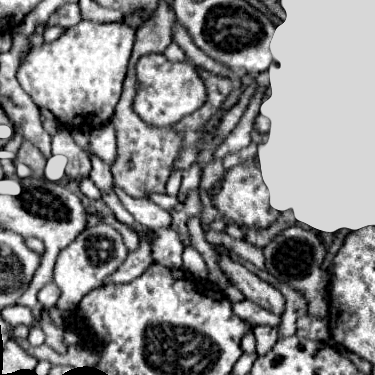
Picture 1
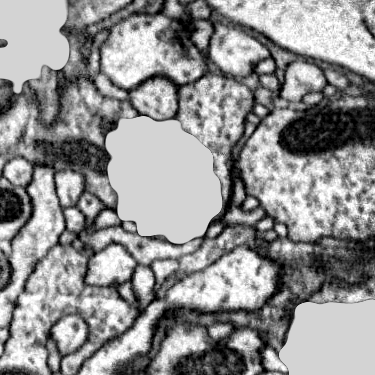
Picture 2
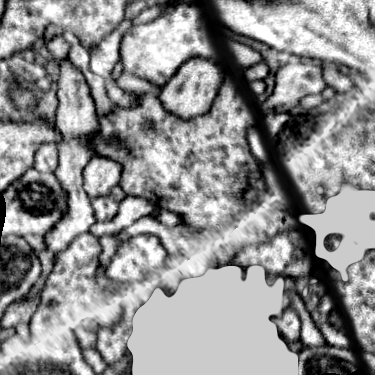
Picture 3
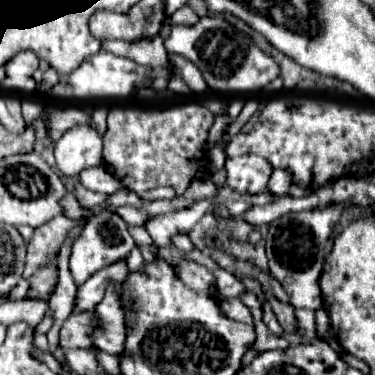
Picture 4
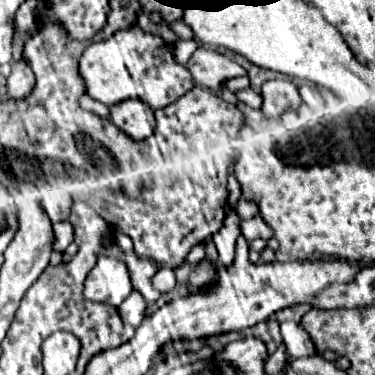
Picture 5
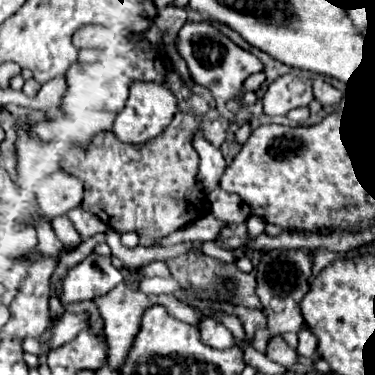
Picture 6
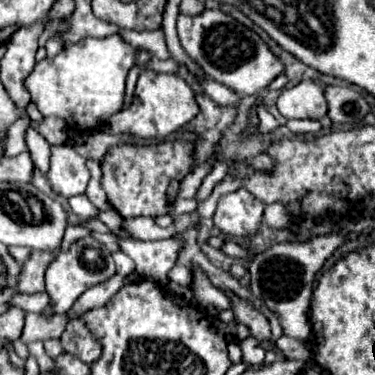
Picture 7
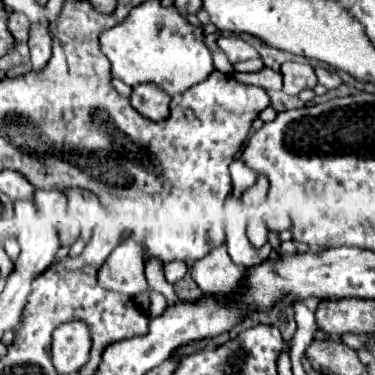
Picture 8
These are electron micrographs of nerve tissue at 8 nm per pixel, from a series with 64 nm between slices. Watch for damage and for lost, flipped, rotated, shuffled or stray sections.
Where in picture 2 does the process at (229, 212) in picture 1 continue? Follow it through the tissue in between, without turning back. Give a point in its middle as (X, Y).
(238, 190)

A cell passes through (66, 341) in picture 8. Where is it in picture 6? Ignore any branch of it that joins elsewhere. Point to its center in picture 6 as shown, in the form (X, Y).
(71, 324)

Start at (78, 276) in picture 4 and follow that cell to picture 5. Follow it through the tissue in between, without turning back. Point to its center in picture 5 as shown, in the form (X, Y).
(109, 283)

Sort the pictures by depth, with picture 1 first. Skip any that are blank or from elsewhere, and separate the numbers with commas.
1, 7, 4, 6, 3, 2, 5, 8

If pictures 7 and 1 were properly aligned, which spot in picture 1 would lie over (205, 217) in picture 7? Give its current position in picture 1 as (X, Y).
(214, 202)

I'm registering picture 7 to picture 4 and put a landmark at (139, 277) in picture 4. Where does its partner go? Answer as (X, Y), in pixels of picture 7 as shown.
(124, 301)

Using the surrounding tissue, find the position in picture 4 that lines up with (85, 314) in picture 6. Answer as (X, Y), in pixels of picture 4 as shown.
(98, 287)

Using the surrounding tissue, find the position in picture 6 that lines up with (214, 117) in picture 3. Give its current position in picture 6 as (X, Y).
(169, 141)

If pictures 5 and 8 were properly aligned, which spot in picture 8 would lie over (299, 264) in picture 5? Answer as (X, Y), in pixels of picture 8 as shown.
(312, 251)

